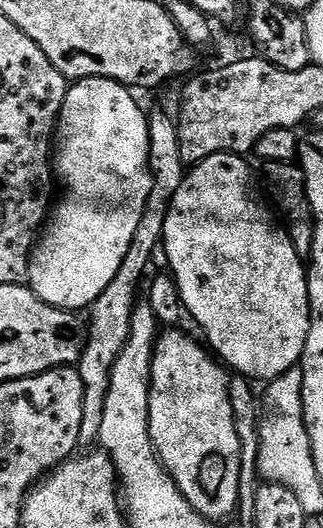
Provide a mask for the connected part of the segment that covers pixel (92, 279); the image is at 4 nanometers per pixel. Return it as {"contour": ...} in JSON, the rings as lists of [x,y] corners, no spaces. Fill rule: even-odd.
{"contour":[[[84,79],[75,81],[66,90],[66,98],[62,104],[62,110],[58,116],[56,126],[56,140],[52,145],[52,169],[56,174],[56,181],[62,184],[62,194],[57,194],[56,204],[37,238],[36,244],[30,254],[30,272],[28,274],[28,287],[44,303],[48,303],[57,309],[69,309],[71,311],[86,311],[93,305],[94,300],[116,279],[116,271],[120,271],[120,263],[124,263],[124,255],[128,255],[128,247],[132,247],[132,239],[136,239],[136,227],[140,227],[140,218],[144,215],[144,207],[148,203],[148,195],[152,191],[152,174],[148,167],[148,120],[147,110],[138,106],[138,101],[133,97],[127,86],[116,83],[112,79]]]}

